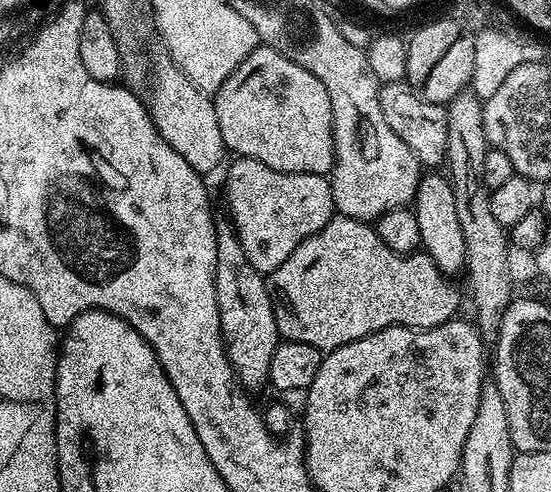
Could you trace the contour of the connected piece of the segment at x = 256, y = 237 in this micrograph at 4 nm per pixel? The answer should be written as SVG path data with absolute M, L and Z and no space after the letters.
M256 159L234 160L236 163L227 171L227 211L237 237L241 241L241 249L245 249L245 257L249 257L249 265L257 269L264 277L270 275L281 261L285 261L301 245L301 241L315 235L336 214L331 180L327 175L302 175L301 173L285 173L269 169L269 165L261 165Z

